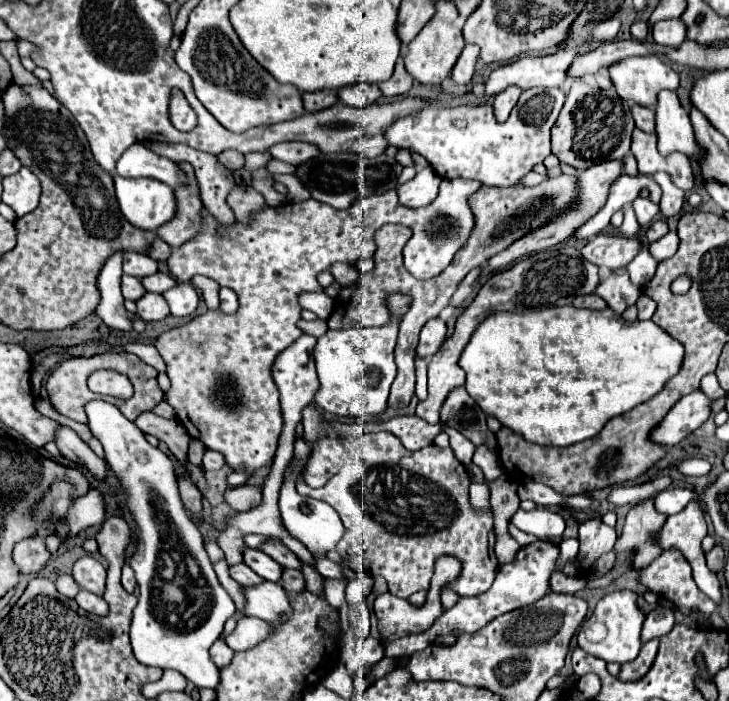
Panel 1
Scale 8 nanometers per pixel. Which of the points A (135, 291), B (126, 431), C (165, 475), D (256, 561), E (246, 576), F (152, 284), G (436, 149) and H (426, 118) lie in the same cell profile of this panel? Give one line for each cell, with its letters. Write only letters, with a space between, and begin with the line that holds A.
A
B C
D
E
F
G H

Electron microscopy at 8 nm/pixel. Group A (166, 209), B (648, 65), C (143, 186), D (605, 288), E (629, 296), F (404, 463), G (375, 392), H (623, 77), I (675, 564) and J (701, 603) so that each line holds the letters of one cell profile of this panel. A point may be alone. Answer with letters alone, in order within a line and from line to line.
A C
B H
D E
F
G
I J

